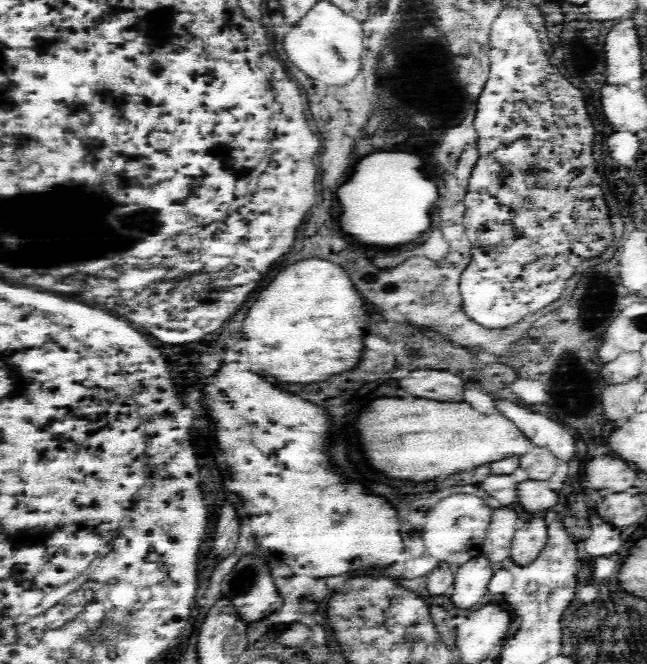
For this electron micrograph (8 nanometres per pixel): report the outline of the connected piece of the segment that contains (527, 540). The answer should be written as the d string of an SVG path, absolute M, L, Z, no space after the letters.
M538 514L524 522L520 528L516 528L516 536L512 542L512 558L516 564L526 564L540 554L548 538L546 532L546 520Z

